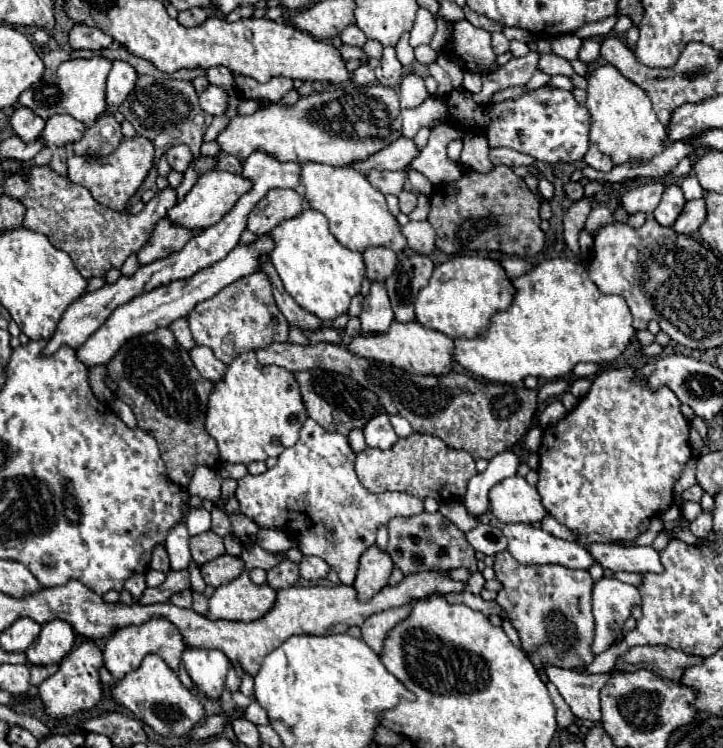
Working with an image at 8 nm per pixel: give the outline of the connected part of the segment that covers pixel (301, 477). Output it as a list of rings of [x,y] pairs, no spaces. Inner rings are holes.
[[[309,417],[301,429],[301,439],[279,455],[277,465],[273,469],[265,471],[263,475],[245,475],[243,479],[239,479],[237,499],[241,503],[241,513],[265,529],[285,527],[285,531],[289,531],[293,537],[301,541],[299,549],[305,555],[321,557],[331,565],[331,569],[341,577],[345,585],[353,585],[359,567],[359,557],[369,547],[375,545],[377,529],[381,525],[387,525],[389,519],[393,517],[413,517],[417,513],[423,513],[423,501],[411,497],[409,493],[401,491],[385,491],[379,495],[369,493],[359,483],[353,471],[353,463],[355,463],[355,451],[351,449],[347,437],[341,433],[325,431],[317,421]]]

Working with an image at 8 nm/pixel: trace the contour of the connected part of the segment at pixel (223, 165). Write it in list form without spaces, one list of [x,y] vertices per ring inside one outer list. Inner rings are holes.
[[[219,151],[219,153],[217,153],[215,169],[225,169],[225,171],[229,171],[229,173],[239,175],[241,169],[243,169],[243,163],[241,163],[237,157],[233,157],[233,155],[225,153],[225,151]]]

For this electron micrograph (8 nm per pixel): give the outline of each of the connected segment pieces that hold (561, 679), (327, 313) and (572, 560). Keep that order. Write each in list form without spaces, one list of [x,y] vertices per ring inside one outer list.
[[[551,665],[547,667],[549,681],[559,689],[565,703],[579,719],[587,719],[587,721],[601,719],[599,691],[613,673],[619,673],[619,671],[613,669],[603,675],[581,675],[577,671],[565,671]]]
[[[305,209],[297,217],[279,223],[271,231],[271,237],[275,249],[269,253],[269,259],[275,265],[285,291],[297,301],[297,305],[325,323],[347,313],[351,299],[361,291],[365,263],[361,253],[349,251],[331,235],[327,217],[315,209]]]
[[[513,523],[503,527],[503,535],[509,541],[507,551],[521,565],[541,565],[557,563],[569,569],[589,569],[597,565],[589,551],[579,543],[557,539],[539,527],[527,523]]]

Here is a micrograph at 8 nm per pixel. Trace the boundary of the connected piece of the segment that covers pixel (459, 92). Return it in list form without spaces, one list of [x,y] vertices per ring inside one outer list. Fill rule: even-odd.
[[[455,87],[451,89],[443,101],[449,111],[449,123],[459,131],[483,133],[491,149],[495,147],[511,147],[515,151],[527,153],[537,161],[545,163],[575,163],[585,157],[589,149],[589,127],[591,117],[585,105],[579,105],[571,91],[563,91],[557,87],[539,87],[529,91],[515,101],[501,101],[479,105],[473,99],[473,93]]]

